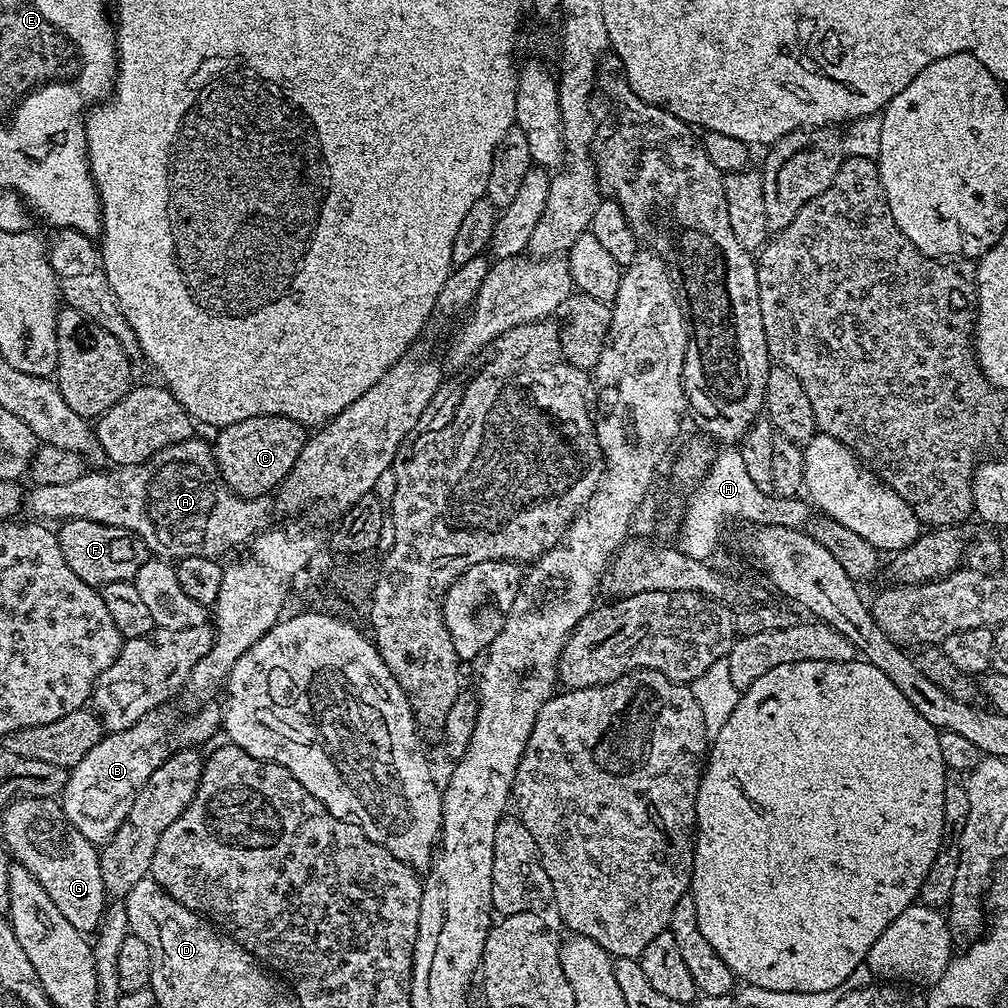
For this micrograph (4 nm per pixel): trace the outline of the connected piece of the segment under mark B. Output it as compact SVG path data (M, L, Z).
M212 702L197 707L200 709L193 716L174 722L164 713L164 710L148 712L141 720L134 722L134 726L101 736L94 750L90 750L90 754L86 754L86 758L82 758L78 766L71 768L68 772L68 781L64 783L62 807L68 823L74 826L74 830L78 830L78 834L82 834L82 838L86 838L91 844L97 846L105 844L126 818L128 806L135 798L136 791L146 782L146 778L150 778L150 774L154 774L154 770L162 766L162 762L166 762L172 753L179 752L182 748L201 746L200 744L206 743L215 732L221 731L221 705L210 703Z

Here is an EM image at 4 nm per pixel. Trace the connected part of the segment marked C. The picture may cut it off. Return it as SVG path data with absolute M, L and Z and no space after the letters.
M255 416L219 429L215 436L212 453L226 486L244 500L255 500L275 493L290 474L304 445L306 428L285 416Z

